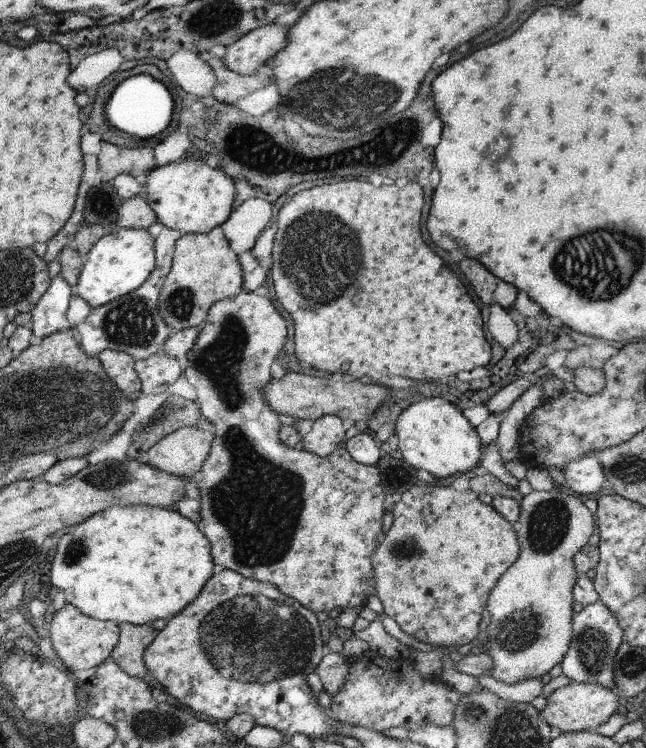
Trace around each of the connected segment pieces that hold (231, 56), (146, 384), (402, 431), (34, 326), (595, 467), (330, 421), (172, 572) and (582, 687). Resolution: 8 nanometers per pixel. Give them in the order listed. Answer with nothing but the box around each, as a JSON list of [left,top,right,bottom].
[[223,24,287,76],[133,352,183,396],[395,398,481,478],[29,274,71,338],[561,454,605,494],[299,416,345,458],[47,506,215,626],[541,682,619,732]]

